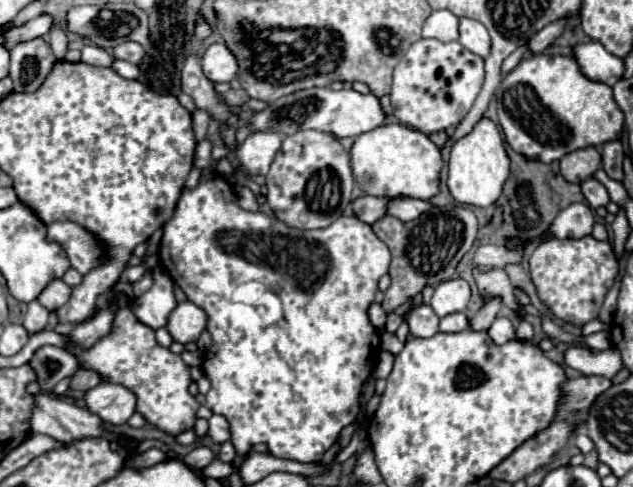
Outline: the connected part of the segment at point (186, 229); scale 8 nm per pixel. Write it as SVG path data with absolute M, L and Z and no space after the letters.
M215 177L209 181L201 181L195 189L183 191L175 215L165 223L163 237L161 237L161 249L159 249L159 261L165 267L165 271L171 275L171 279L185 291L191 303L201 307L207 313L207 331L213 337L211 347L205 351L203 371L205 377L211 383L211 389L207 393L207 407L223 415L231 423L231 443L237 451L237 455L245 457L257 443L267 443L275 457L289 457L291 461L299 463L317 463L323 453L337 441L343 427L355 421L359 413L359 391L361 385L367 381L375 367L375 359L381 347L379 331L371 325L367 307L375 301L377 293L377 281L387 273L391 253L389 247L373 233L371 225L355 219L355 217L339 217L335 223L331 223L325 229L291 229L285 223L281 223L275 217L269 217L261 211L251 213L239 207L233 187L223 179Z

